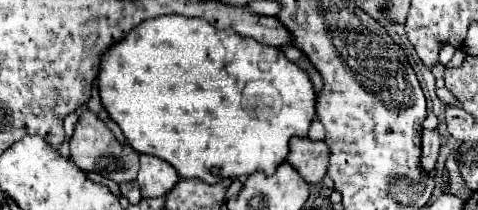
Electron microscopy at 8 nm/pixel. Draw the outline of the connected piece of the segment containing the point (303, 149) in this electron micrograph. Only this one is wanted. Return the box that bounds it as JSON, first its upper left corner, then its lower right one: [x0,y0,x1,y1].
[288,138,328,184]

